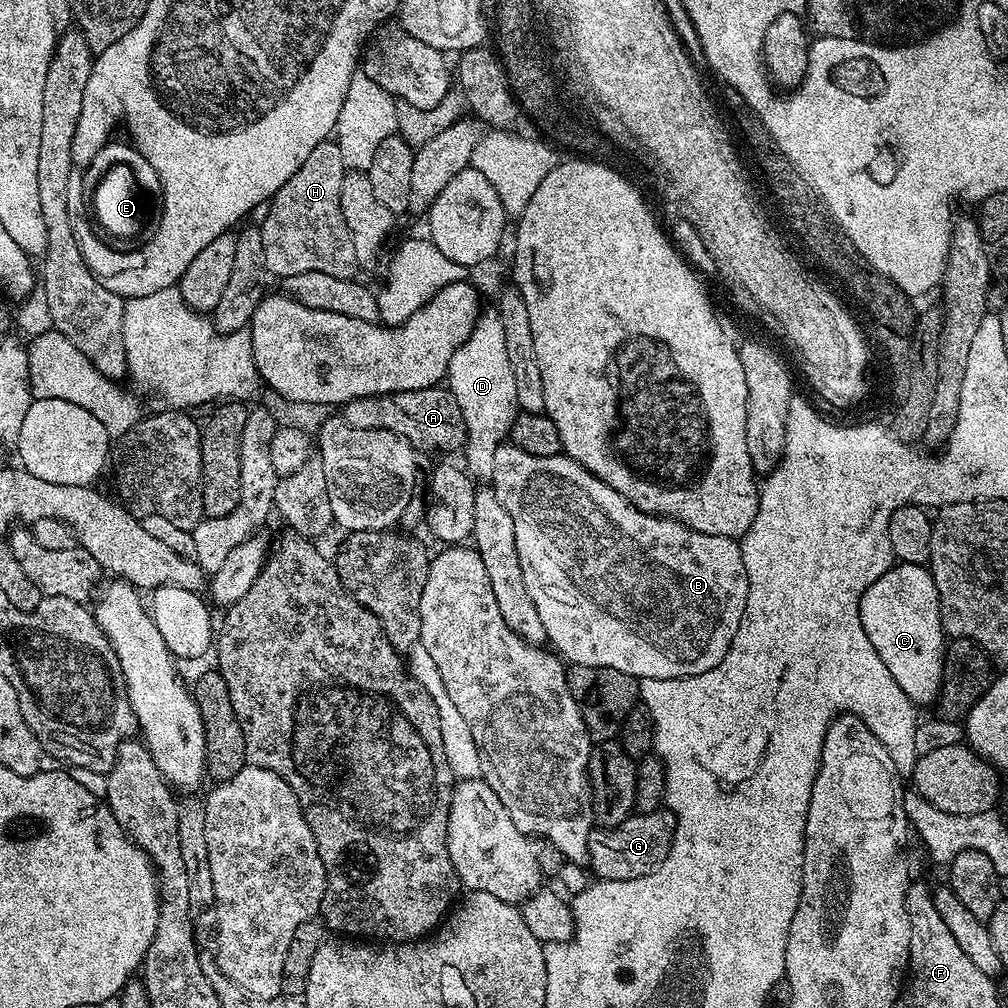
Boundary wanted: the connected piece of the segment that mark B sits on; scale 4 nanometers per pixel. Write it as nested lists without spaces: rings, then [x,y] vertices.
[[[503,442],[494,450],[494,470],[490,486],[496,491],[498,502],[506,506],[506,514],[510,514],[510,519],[514,522],[514,546],[518,546],[518,562],[522,562],[522,578],[526,581],[530,602],[534,602],[534,610],[538,610],[542,626],[546,626],[547,643],[553,644],[551,647],[569,665],[581,664],[622,670],[622,674],[630,674],[636,677],[637,681],[650,678],[682,678],[714,670],[714,666],[718,666],[720,660],[730,651],[730,642],[734,642],[734,634],[738,634],[738,626],[742,622],[748,597],[748,575],[746,566],[742,562],[739,539],[718,534],[702,534],[698,530],[687,528],[677,520],[646,514],[634,507],[626,498],[622,498],[622,494],[618,494],[614,486],[606,486],[602,478],[590,474],[590,470],[586,470],[569,456],[561,454],[542,458],[526,454],[526,450],[510,442]]]

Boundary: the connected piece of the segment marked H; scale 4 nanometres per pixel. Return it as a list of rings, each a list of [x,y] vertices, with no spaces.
[[[329,138],[310,150],[310,158],[276,191],[268,204],[266,218],[259,225],[266,266],[273,277],[298,274],[334,274],[334,278],[353,279],[357,275],[356,251],[350,230],[342,218],[340,195],[345,166],[335,139]]]

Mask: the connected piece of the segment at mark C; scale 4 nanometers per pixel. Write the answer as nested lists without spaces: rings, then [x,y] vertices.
[[[893,563],[890,570],[886,570],[886,574],[882,574],[882,578],[878,578],[878,582],[874,582],[862,594],[860,599],[860,617],[862,618],[862,630],[866,630],[866,638],[870,638],[870,646],[874,646],[874,650],[878,650],[878,658],[882,658],[886,670],[890,670],[890,675],[894,677],[894,682],[898,682],[898,686],[902,686],[902,691],[906,693],[906,698],[910,698],[913,704],[923,706],[923,704],[931,705],[933,701],[939,697],[942,691],[942,674],[944,673],[944,649],[946,647],[946,637],[944,635],[944,627],[940,621],[940,599],[936,590],[936,583],[932,574],[920,565]]]

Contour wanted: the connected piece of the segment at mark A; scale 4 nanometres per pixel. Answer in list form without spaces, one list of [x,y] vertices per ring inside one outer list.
[[[437,386],[426,390],[406,390],[381,396],[367,396],[343,405],[342,419],[345,424],[358,430],[390,430],[406,442],[410,442],[417,453],[452,452],[463,449],[466,426],[462,410],[447,387]]]

